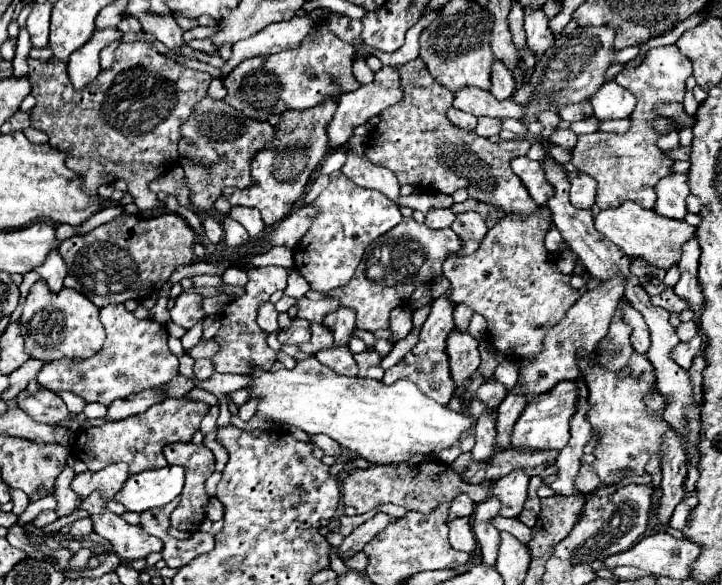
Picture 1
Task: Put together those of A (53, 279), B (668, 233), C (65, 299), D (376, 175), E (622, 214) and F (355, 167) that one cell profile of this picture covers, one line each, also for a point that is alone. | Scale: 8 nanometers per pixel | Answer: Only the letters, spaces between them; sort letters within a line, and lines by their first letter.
A
B E
C
D F

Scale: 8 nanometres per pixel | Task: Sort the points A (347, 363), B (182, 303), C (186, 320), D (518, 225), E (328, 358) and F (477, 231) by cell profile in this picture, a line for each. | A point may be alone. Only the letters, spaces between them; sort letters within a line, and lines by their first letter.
A E
B C
D
F

